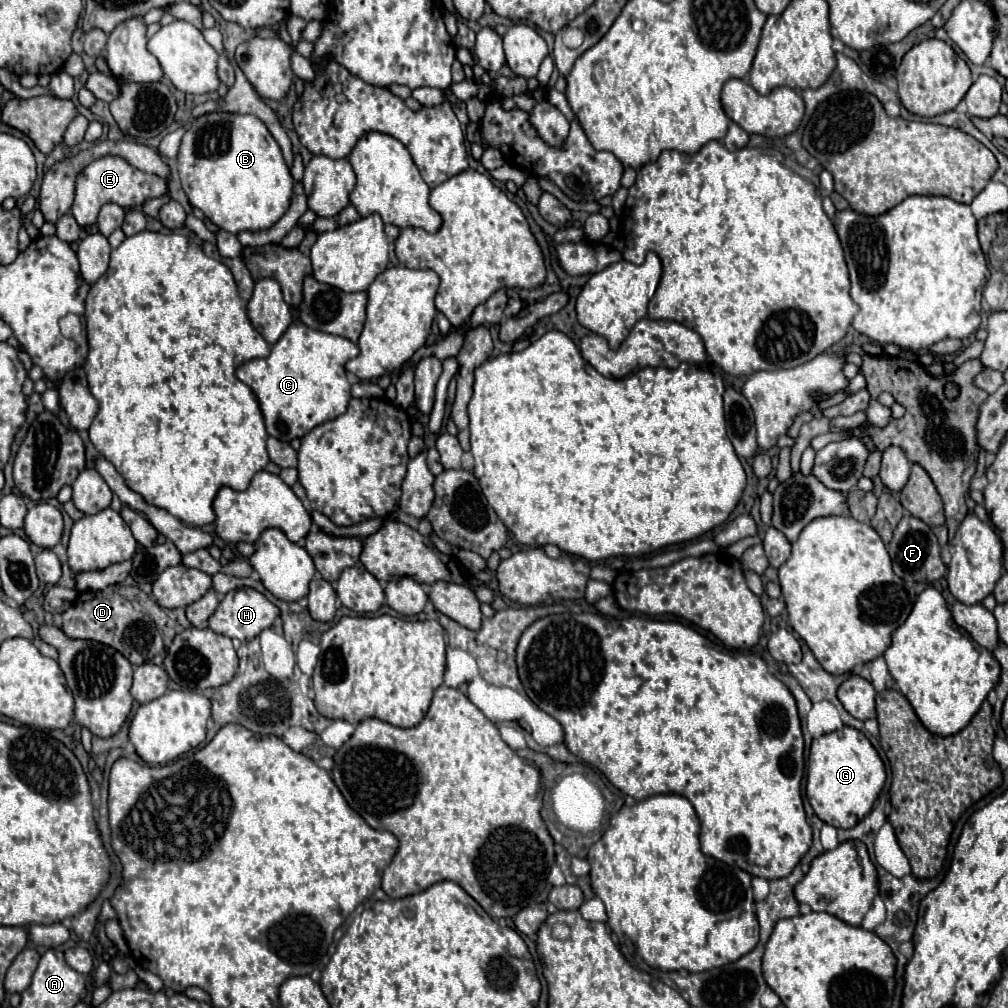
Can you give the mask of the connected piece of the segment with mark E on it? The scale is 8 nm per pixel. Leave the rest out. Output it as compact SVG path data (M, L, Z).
M104 156L104 158L98 158L98 160L90 162L78 174L76 198L74 198L72 204L72 215L82 228L84 226L94 226L96 218L98 218L98 212L106 202L116 202L118 206L122 206L126 210L132 210L132 208L140 208L146 200L162 196L166 190L168 190L168 182L164 178L140 172L138 168L130 166L120 156Z

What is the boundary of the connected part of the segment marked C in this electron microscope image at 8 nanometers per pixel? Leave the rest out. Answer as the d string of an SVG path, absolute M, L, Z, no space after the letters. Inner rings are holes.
M302 322L290 324L288 332L272 346L270 356L244 362L236 376L256 394L270 436L290 442L302 438L314 426L334 420L346 412L350 382L344 364L358 356L358 344L342 336L316 332Z

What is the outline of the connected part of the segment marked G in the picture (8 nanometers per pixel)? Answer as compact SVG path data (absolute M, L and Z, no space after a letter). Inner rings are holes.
M856 728L824 734L812 742L806 774L806 796L816 816L836 828L856 826L874 806L886 782L886 768L870 740Z

